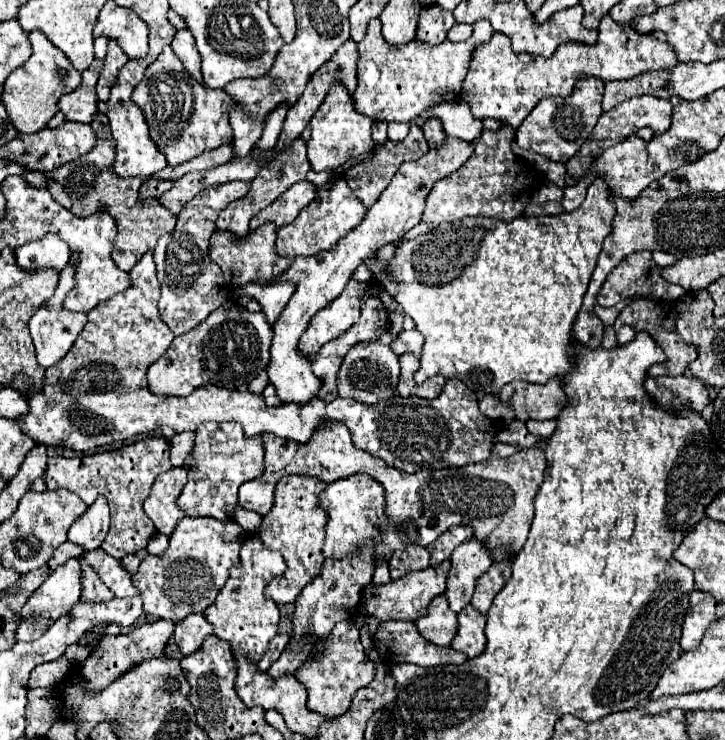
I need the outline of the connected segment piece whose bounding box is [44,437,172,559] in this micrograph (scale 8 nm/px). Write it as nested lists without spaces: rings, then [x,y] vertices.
[[[148,437],[138,443],[126,445],[118,451],[106,451],[82,459],[66,459],[66,457],[52,457],[48,459],[46,469],[46,487],[50,491],[68,489],[76,493],[86,505],[92,505],[98,495],[104,495],[110,505],[110,531],[108,531],[108,555],[120,559],[128,553],[136,553],[146,549],[150,537],[156,533],[152,519],[146,517],[142,503],[146,501],[154,479],[168,471],[170,465],[170,445],[162,437]]]

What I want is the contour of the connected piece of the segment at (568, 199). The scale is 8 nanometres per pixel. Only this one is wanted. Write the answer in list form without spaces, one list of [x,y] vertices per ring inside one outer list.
[[[588,171],[576,185],[572,187],[564,187],[564,199],[562,199],[562,207],[564,211],[574,211],[580,207],[580,203],[586,197],[586,187],[592,183],[596,175],[592,175],[592,171]]]

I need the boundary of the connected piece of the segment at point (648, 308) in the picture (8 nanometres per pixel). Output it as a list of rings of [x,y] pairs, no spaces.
[[[632,299],[622,311],[620,315],[616,317],[616,323],[614,323],[614,329],[616,329],[616,335],[618,335],[618,343],[628,343],[634,339],[634,335],[638,331],[648,331],[652,335],[652,339],[662,347],[662,351],[666,353],[666,361],[664,363],[658,363],[658,365],[652,365],[648,369],[648,375],[652,377],[658,377],[658,375],[670,375],[670,377],[676,377],[676,375],[684,375],[686,367],[698,357],[698,349],[696,345],[692,343],[686,343],[678,333],[676,333],[676,305],[670,303],[670,301],[652,301],[652,299]]]

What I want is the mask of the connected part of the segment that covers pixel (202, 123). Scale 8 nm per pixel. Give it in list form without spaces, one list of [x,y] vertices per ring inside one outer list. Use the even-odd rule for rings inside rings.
[[[166,45],[160,57],[156,57],[156,61],[146,69],[142,83],[132,93],[132,101],[144,111],[150,135],[166,155],[168,165],[180,165],[202,151],[232,143],[228,117],[236,101],[224,89],[208,89],[198,83],[184,69],[176,53],[172,53],[170,45]]]

